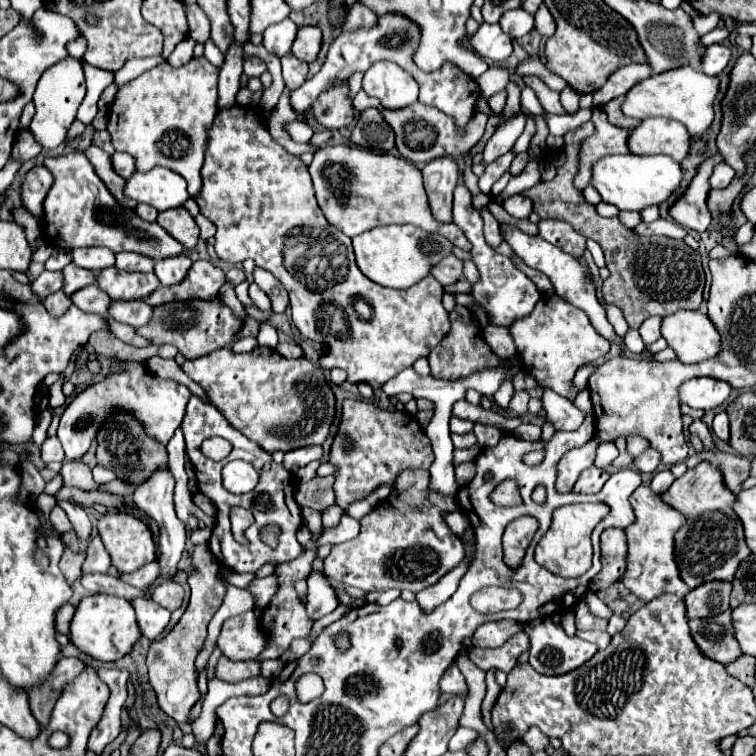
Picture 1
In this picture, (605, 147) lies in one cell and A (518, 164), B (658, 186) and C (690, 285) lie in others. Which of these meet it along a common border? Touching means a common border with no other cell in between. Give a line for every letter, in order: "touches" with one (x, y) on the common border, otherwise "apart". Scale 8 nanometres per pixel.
A: apart
B: touches (603, 157)
C: touches (578, 157)

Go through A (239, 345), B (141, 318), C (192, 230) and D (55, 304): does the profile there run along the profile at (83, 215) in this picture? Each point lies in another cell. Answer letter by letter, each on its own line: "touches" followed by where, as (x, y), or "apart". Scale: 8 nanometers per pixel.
A: apart
B: apart
C: touches (170, 234)
D: apart

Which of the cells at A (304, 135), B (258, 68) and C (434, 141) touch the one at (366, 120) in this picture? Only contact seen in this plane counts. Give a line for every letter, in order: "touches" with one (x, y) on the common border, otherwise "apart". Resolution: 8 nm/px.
A: apart
B: apart
C: touches (389, 124)

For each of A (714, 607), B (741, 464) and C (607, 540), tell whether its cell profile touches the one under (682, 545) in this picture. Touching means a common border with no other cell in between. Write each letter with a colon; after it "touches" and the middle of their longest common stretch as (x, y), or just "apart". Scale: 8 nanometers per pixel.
A: touches (711, 581)
B: touches (719, 470)
C: apart

